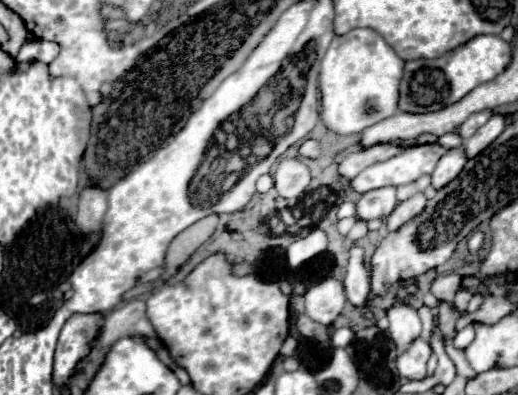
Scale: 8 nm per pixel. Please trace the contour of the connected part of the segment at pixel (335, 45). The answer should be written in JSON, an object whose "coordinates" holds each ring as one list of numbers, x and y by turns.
{"coordinates":[[352,29,346,35,334,37,320,69,322,121,340,135,360,133,362,129,394,115,398,111,398,83,402,79,404,61,374,29]]}

